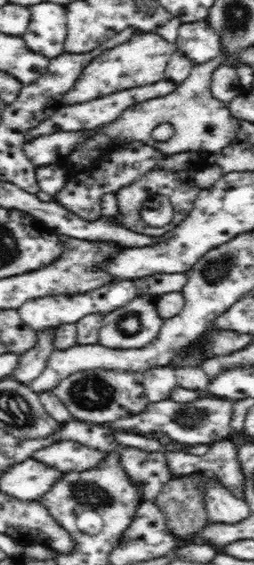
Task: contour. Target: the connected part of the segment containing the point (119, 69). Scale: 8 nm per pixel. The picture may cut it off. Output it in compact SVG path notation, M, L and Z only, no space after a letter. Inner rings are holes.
M137 33L131 36L124 44L119 44L111 50L96 56L87 68L83 68L81 76L77 78L73 89L69 89L62 98L62 104L71 106L81 104L93 98L101 98L112 92L125 91L133 86L155 85L165 78L165 70L169 64L170 56L177 51L175 43L169 43L157 33Z

